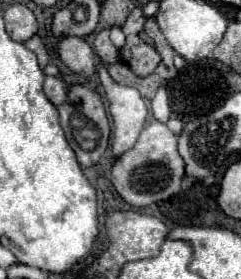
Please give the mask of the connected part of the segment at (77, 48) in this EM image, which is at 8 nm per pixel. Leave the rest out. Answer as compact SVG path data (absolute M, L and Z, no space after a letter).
M75 36L61 38L59 58L71 72L75 72L83 78L91 78L97 70L95 52L83 38L75 38Z

